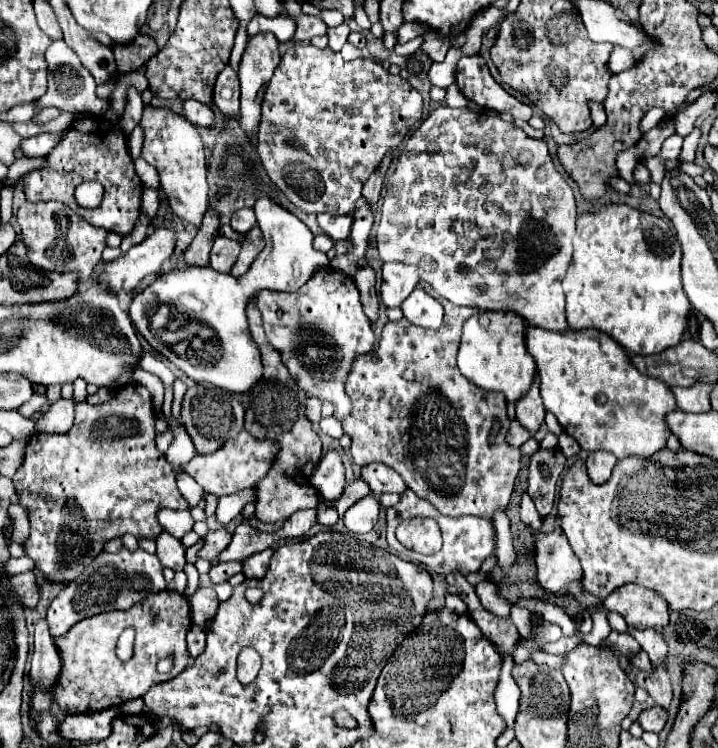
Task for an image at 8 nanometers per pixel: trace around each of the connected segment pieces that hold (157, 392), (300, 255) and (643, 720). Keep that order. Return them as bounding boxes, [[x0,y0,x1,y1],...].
[[133,367,164,411],[129,198,329,394],[637,706,667,732]]

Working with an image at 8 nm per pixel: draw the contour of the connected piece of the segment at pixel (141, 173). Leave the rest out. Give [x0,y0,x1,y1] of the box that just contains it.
[135,158,159,188]

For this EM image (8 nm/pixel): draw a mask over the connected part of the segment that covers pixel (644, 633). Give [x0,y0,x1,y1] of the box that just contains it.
[629,628,667,664]

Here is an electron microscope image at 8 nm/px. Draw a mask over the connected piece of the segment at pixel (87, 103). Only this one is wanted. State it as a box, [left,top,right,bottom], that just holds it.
[35,40,99,114]

